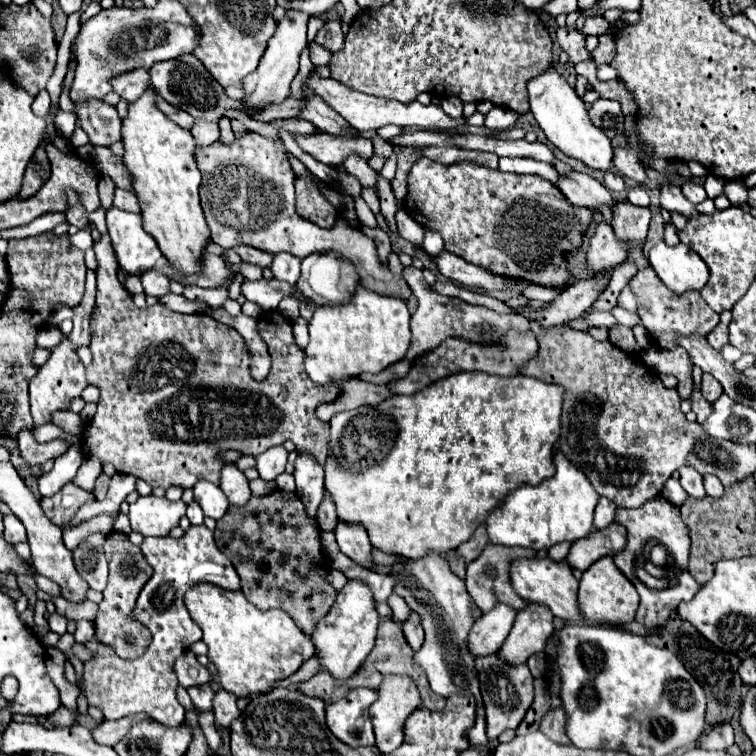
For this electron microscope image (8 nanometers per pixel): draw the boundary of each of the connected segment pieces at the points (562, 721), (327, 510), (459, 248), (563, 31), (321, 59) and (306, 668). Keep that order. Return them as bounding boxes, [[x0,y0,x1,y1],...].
[[540,708,570,744],[318,494,338,532],[404,158,592,288],[556,26,590,64],[309,41,332,66],[274,656,322,688]]

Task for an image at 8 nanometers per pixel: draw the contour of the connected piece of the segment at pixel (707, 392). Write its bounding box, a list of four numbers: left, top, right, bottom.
[702,374,722,404]

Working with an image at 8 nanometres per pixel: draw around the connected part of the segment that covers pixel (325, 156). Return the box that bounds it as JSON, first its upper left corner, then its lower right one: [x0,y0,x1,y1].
[292,134,372,168]

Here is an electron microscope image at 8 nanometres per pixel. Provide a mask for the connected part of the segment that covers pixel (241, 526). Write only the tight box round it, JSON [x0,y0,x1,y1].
[214,490,336,636]

